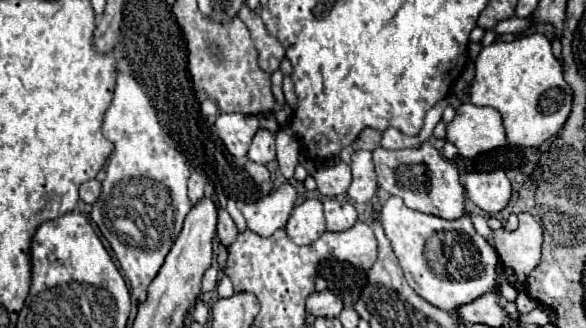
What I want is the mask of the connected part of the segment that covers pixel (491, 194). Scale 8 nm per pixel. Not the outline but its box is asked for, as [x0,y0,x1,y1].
[465,170,511,216]

